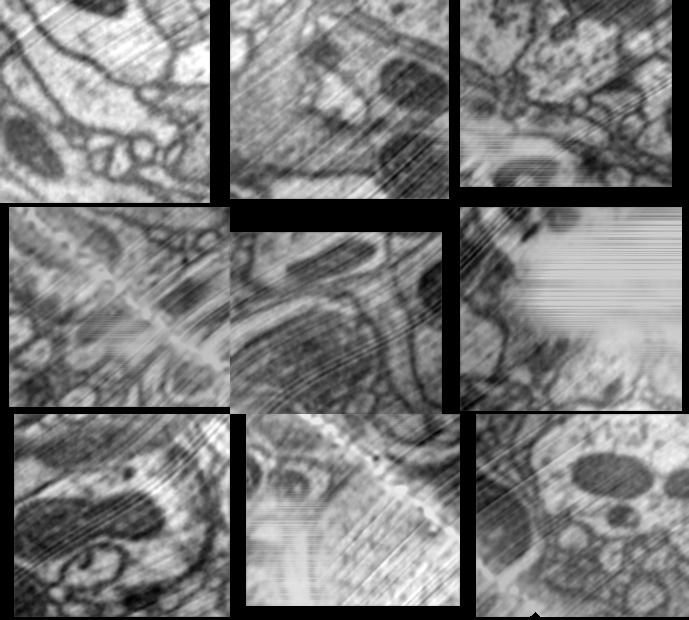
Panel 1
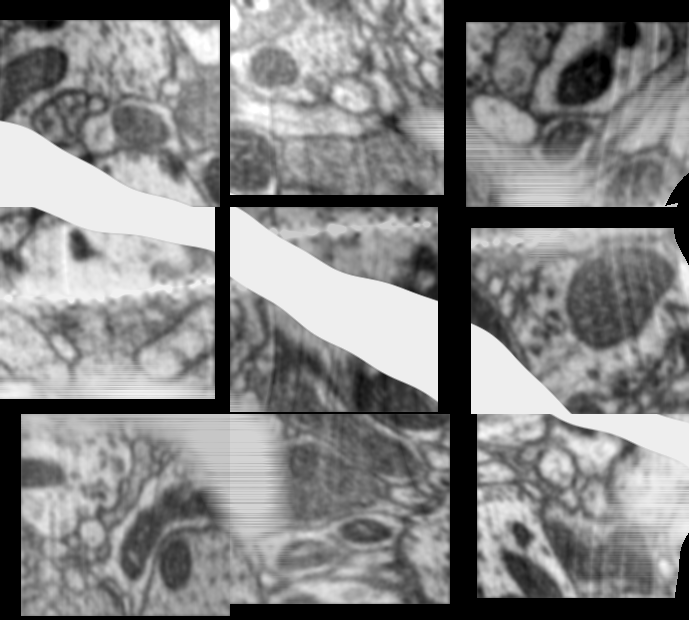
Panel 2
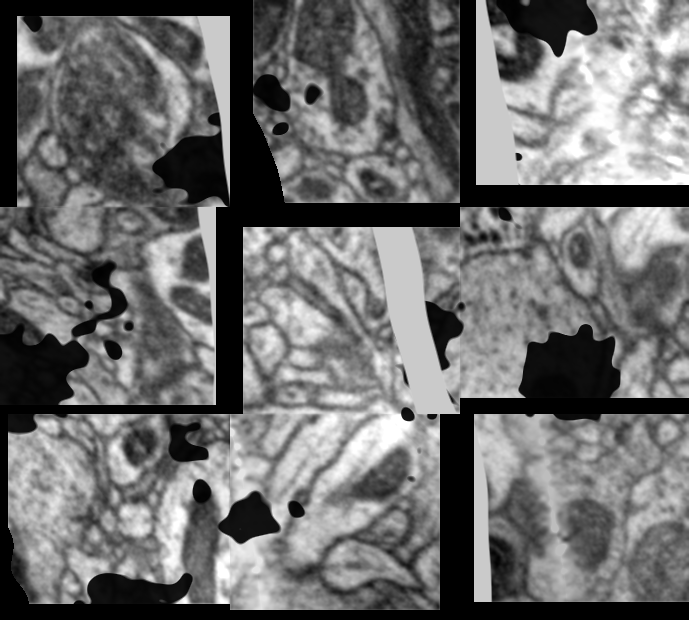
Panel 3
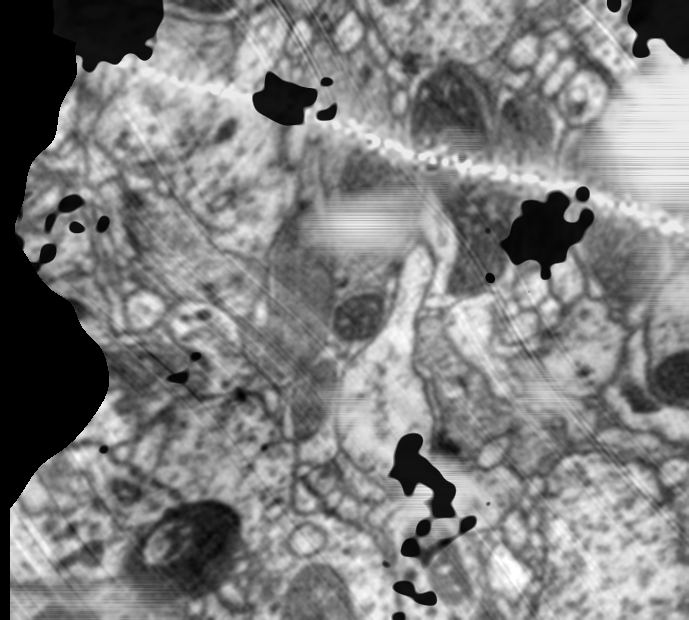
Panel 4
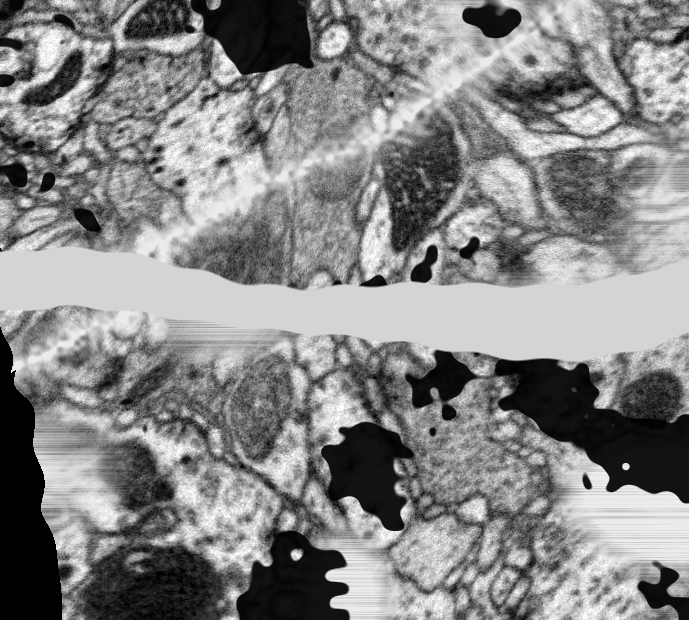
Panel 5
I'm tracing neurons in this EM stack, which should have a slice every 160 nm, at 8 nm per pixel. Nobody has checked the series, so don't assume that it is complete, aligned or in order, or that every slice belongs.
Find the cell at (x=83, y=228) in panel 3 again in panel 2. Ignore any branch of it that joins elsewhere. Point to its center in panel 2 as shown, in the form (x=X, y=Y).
(x=168, y=358)

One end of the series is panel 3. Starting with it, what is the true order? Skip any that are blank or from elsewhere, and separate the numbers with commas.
3, 1, 2, 4, 5

